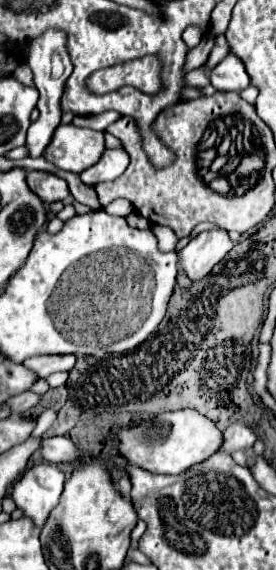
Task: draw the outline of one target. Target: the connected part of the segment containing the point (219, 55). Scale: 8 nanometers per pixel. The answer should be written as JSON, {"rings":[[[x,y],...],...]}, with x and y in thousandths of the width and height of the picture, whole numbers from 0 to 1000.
{"rings":[[[786,63],[786,67],[779,67],[779,81],[772,81],[764,95],[757,95],[757,105],[743,109],[750,126],[764,126],[764,123],[772,123],[772,119],[822,98],[822,91],[830,91],[830,81],[822,81],[815,63]]]}

